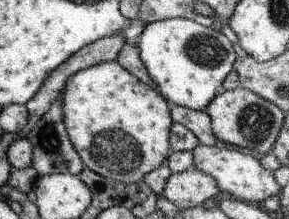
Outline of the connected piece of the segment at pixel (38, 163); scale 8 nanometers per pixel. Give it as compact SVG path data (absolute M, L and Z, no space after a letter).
M58 93L55 101L49 105L49 109L39 117L33 128L25 136L31 145L31 167L40 178L49 174L77 175L83 169L83 163L77 155L77 151L71 147L65 127L63 127L63 115L61 115L61 93Z

